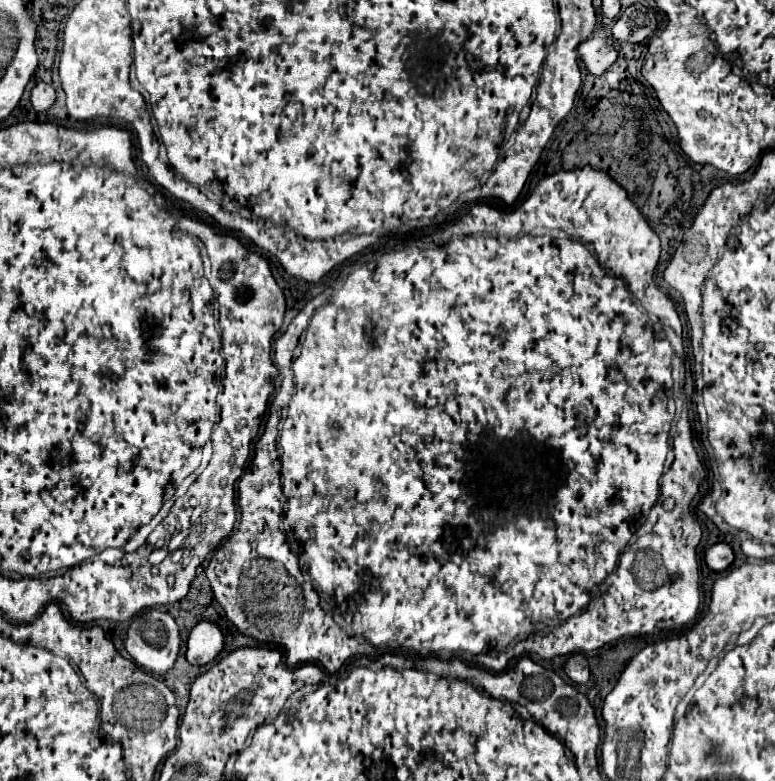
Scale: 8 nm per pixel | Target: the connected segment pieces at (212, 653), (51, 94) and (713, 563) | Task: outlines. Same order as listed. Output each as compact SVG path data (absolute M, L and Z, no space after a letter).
M198 622L188 634L186 660L190 664L204 666L218 656L222 644L224 644L222 632L214 622Z
M38 82L30 92L30 102L32 102L34 110L38 110L38 112L48 110L54 104L54 100L56 100L56 92L46 82Z
M720 542L720 544L714 544L714 546L710 546L710 548L706 550L704 560L706 560L706 566L708 566L710 570L722 572L722 570L726 570L726 568L732 564L734 552L732 552L732 548L730 548L726 542Z

